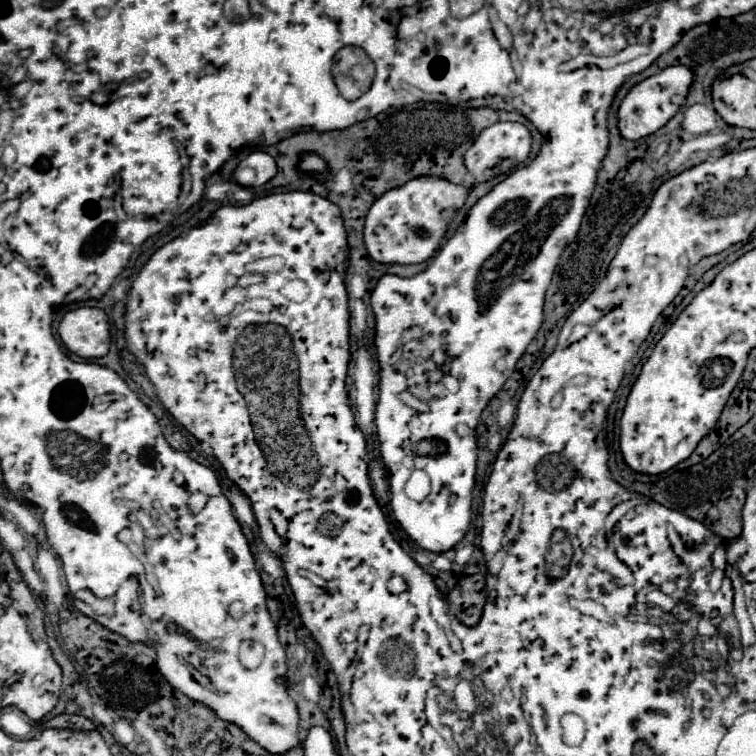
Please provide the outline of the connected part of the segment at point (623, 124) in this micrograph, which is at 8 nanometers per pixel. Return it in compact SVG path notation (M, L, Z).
M673 65L673 67L667 67L651 77L647 77L645 81L637 83L629 93L627 97L623 99L621 107L619 107L619 129L621 129L621 135L625 139L641 139L641 137L647 137L651 133L655 133L657 129L661 129L679 109L681 105L685 103L685 97L689 93L689 87L695 79L695 73L691 67L685 67L685 65Z

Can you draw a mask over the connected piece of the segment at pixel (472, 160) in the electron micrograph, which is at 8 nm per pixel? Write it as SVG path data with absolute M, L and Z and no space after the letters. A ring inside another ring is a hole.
M511 121L495 123L477 137L475 145L471 145L465 157L465 165L467 171L471 171L475 183L483 183L483 181L491 181L501 173L509 173L513 167L523 163L529 157L529 153L531 153L531 133L525 125Z

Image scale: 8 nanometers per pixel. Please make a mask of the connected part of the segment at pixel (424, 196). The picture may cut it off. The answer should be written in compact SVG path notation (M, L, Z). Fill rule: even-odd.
M417 177L407 181L403 187L387 191L373 203L365 218L363 241L368 255L379 263L423 263L431 259L433 253L439 249L439 243L449 223L455 219L455 213L465 205L467 197L469 197L467 187L453 185L445 179L433 177Z

